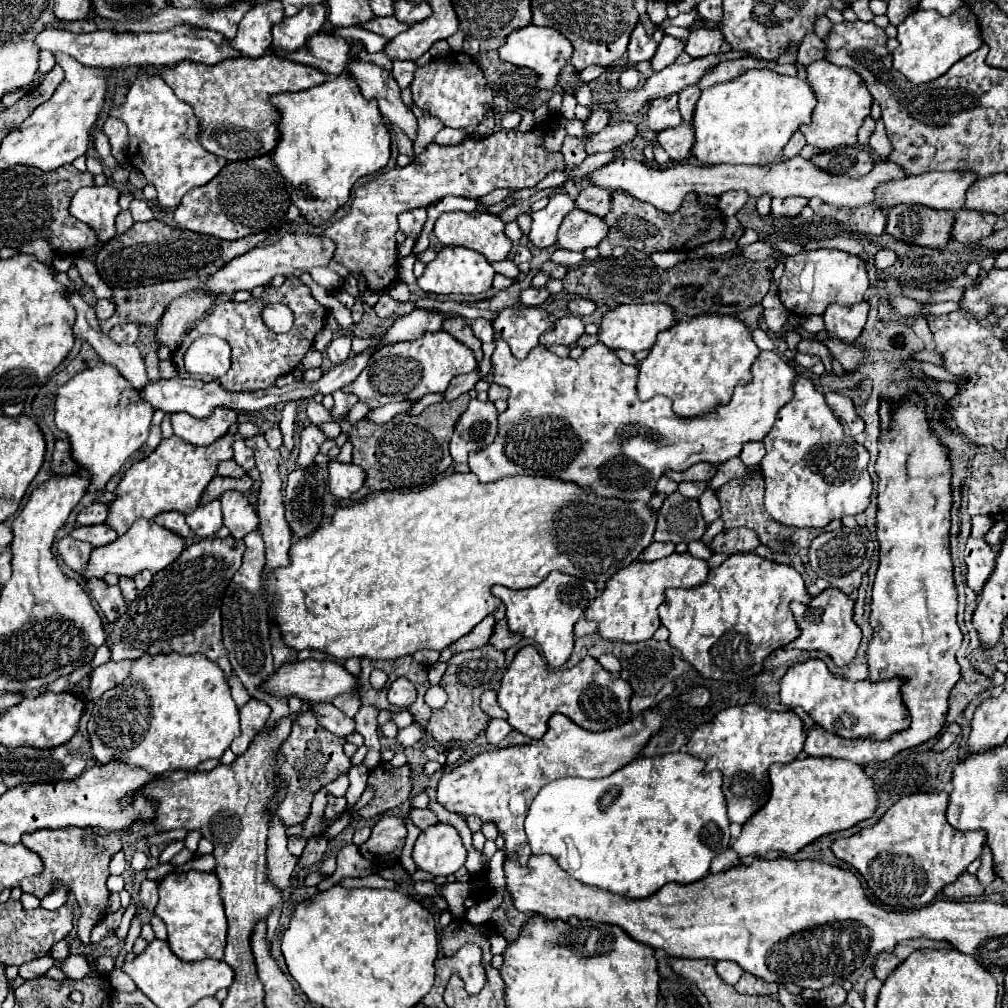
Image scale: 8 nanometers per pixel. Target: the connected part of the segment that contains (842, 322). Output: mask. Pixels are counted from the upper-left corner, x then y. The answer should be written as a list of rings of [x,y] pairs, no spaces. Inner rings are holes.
[[[860,302],[854,306],[836,306],[830,304],[828,312],[824,312],[824,322],[826,322],[826,330],[842,340],[844,344],[852,344],[864,330],[866,324],[866,316],[868,316],[868,302]]]

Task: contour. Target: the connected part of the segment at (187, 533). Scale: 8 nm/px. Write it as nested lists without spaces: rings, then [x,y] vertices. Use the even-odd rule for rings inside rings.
[[[164,512],[162,516],[156,516],[154,522],[156,522],[158,526],[162,526],[162,528],[174,532],[174,534],[178,534],[178,536],[184,538],[184,540],[192,540],[192,538],[194,538],[194,536],[192,536],[192,530],[190,530],[188,524],[184,522],[184,516],[178,514],[178,512]]]

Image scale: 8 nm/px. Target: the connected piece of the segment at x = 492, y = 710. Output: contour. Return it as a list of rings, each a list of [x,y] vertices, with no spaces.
[[[484,692],[484,696],[482,696],[482,708],[484,708],[484,712],[490,716],[490,718],[506,718],[508,714],[500,708],[500,704],[498,704],[498,700],[496,700],[496,692]]]

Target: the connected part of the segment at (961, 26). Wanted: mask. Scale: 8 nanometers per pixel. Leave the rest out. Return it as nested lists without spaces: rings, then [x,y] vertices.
[[[970,6],[956,8],[950,16],[940,16],[936,10],[916,10],[898,26],[898,42],[900,46],[892,52],[894,68],[912,84],[924,84],[936,80],[958,60],[982,46],[980,22]]]

